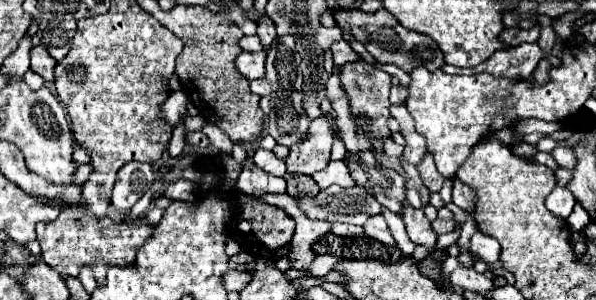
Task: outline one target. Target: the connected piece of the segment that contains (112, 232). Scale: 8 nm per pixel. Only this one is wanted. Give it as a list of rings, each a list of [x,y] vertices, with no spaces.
[[[63,209],[61,215],[51,223],[39,223],[37,225],[37,241],[41,245],[41,257],[49,267],[55,267],[61,275],[77,277],[83,267],[91,267],[97,283],[105,283],[107,267],[129,267],[133,263],[137,247],[153,235],[153,227],[145,215],[139,215],[131,221],[115,223],[107,215],[101,219],[95,219],[95,215],[89,215],[89,211],[77,211],[77,209]]]

